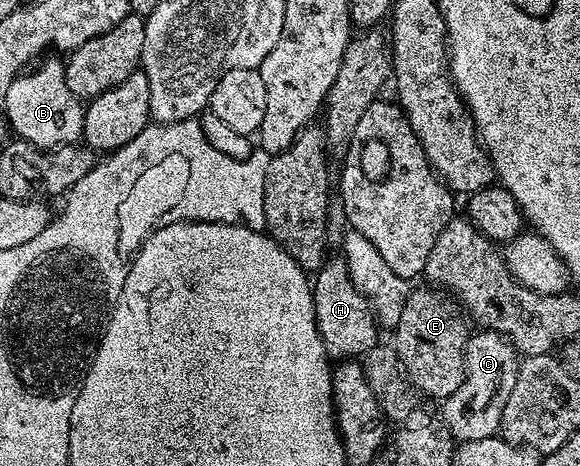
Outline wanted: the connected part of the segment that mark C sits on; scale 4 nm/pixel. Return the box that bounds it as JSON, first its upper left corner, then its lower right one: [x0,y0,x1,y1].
[442,330,519,441]

